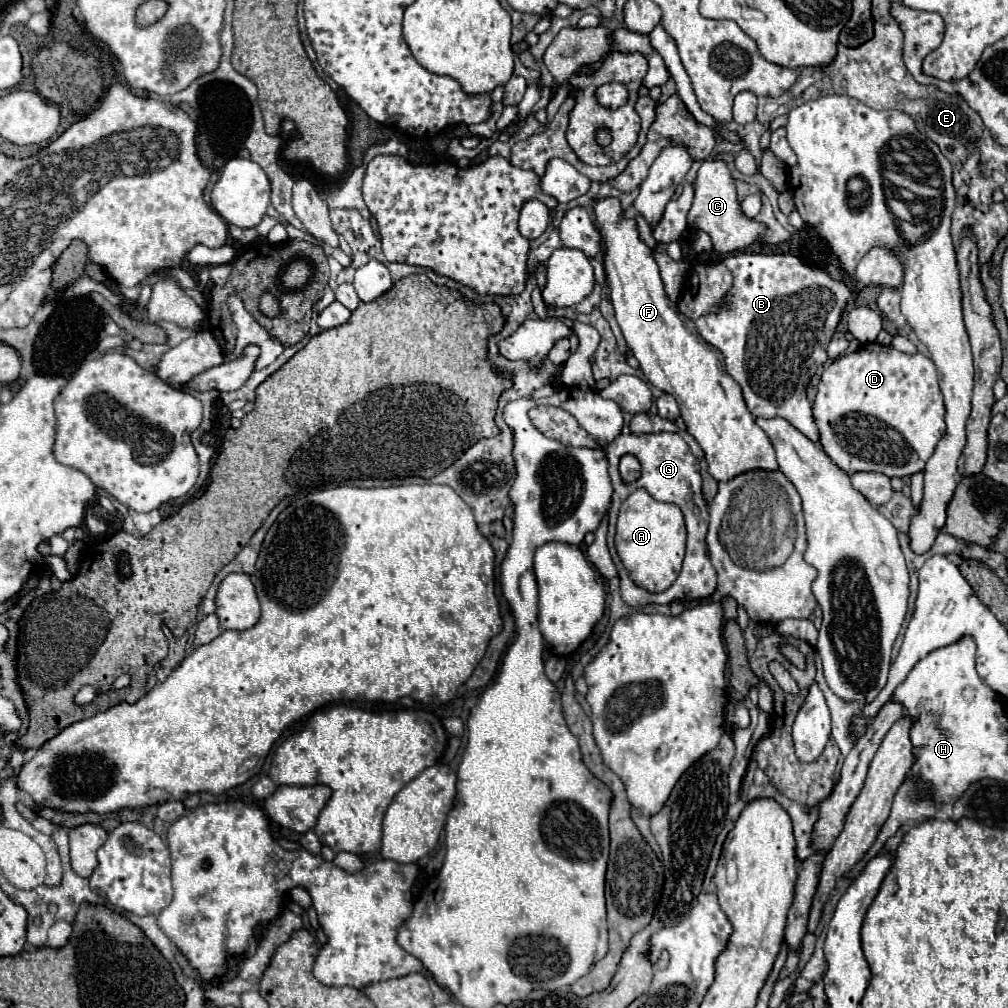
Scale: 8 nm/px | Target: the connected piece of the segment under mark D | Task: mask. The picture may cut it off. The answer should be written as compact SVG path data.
M862 346L854 354L836 358L824 372L814 400L814 420L820 430L820 446L844 472L854 474L860 470L882 472L886 476L912 476L924 470L926 460L932 456L938 440L942 438L944 402L938 388L938 372L930 358L924 354L904 354L892 346Z

